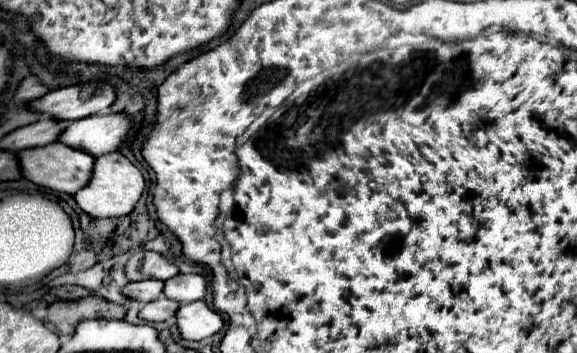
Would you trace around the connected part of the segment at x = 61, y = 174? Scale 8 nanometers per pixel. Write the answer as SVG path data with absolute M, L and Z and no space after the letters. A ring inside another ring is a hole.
M51 142L49 146L41 146L41 148L29 148L29 150L21 150L17 152L17 160L21 166L21 174L35 182L37 186L55 190L55 192L67 192L67 194L75 194L77 190L81 190L89 178L91 178L91 170L95 164L95 158L91 154L85 154L81 150L73 150L61 142Z

